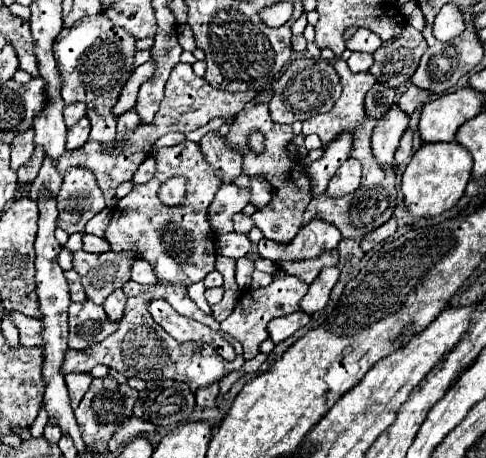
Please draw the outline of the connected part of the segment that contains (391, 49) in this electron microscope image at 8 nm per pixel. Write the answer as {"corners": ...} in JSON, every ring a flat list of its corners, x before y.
{"corners":[[407,23,401,33,389,41,383,41,383,45,373,53,375,63,369,71,379,83,387,87,399,87,411,79,425,49,427,41,423,35]]}

